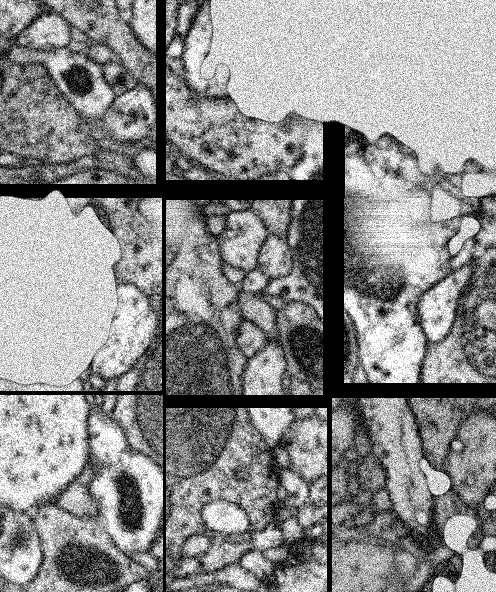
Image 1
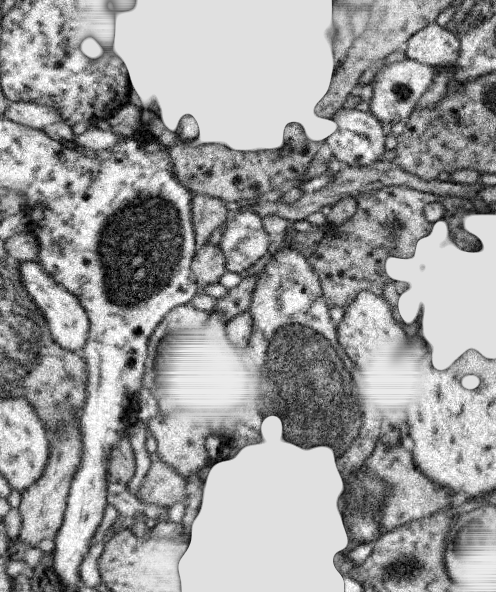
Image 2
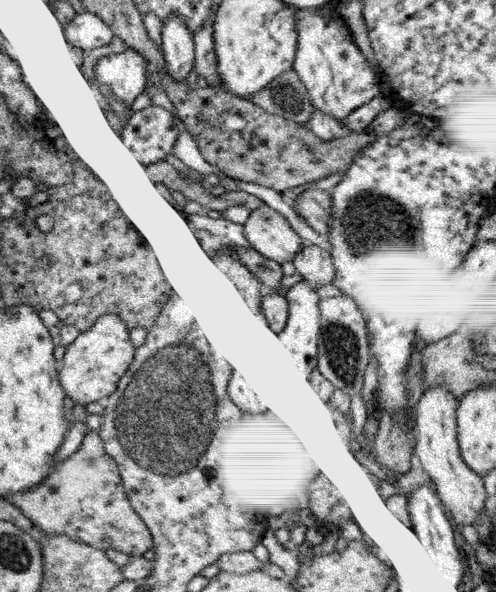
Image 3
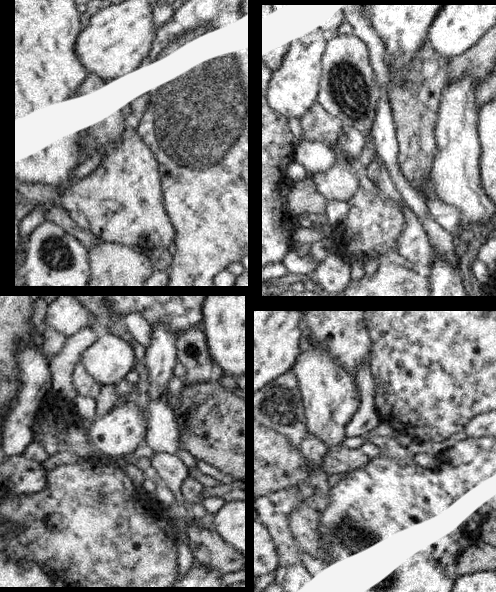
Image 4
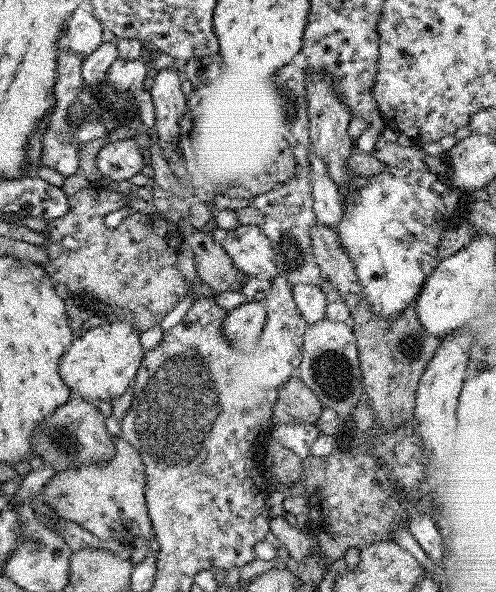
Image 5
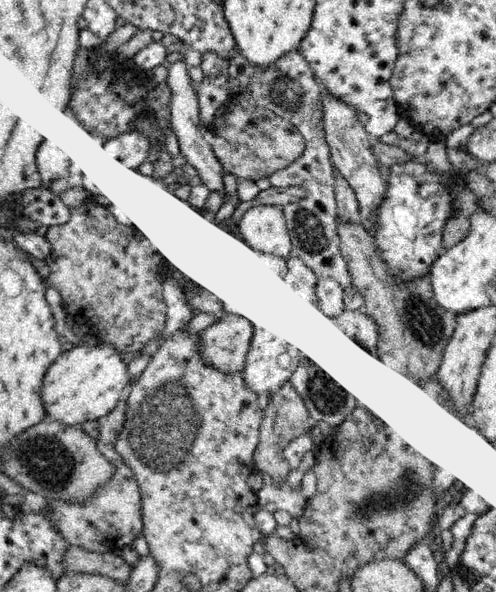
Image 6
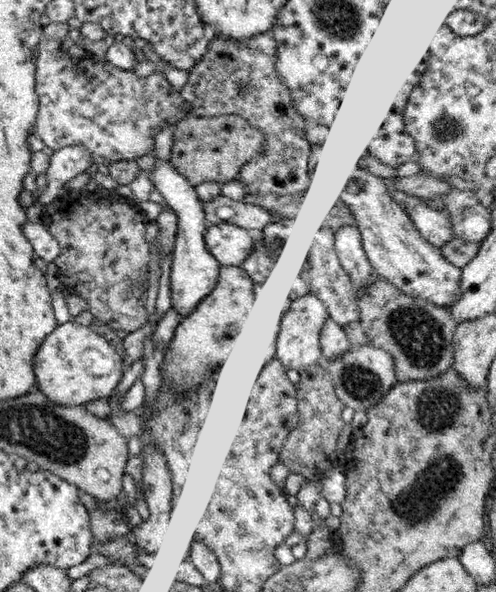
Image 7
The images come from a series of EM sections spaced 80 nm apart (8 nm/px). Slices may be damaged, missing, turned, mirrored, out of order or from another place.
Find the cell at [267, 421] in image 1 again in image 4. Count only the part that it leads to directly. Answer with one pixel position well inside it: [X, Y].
[293, 89]

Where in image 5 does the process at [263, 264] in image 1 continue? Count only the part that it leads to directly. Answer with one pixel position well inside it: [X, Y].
[310, 301]

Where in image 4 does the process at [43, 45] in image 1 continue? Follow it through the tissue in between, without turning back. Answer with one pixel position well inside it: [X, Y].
[67, 315]

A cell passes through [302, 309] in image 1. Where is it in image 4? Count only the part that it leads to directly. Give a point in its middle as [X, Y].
[347, 89]

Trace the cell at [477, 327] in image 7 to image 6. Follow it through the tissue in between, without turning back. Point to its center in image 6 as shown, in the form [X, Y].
[462, 357]

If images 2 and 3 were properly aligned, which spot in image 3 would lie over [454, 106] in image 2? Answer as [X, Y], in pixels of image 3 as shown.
[22, 119]

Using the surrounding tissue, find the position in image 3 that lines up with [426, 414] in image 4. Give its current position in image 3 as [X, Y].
[437, 98]

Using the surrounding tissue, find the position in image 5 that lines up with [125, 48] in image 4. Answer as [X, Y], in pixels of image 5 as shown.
[116, 364]

